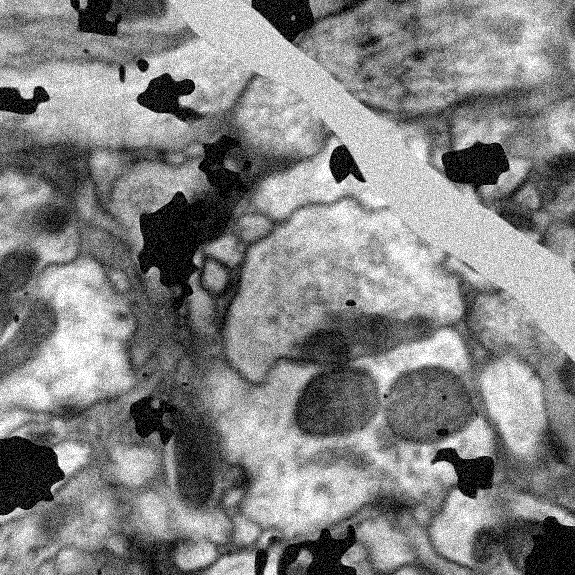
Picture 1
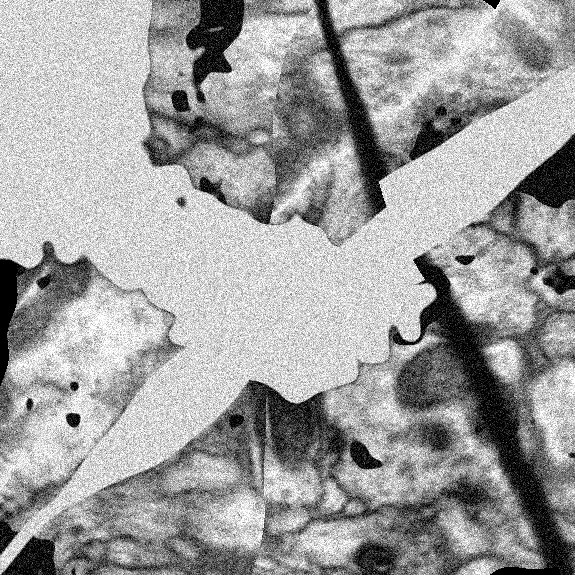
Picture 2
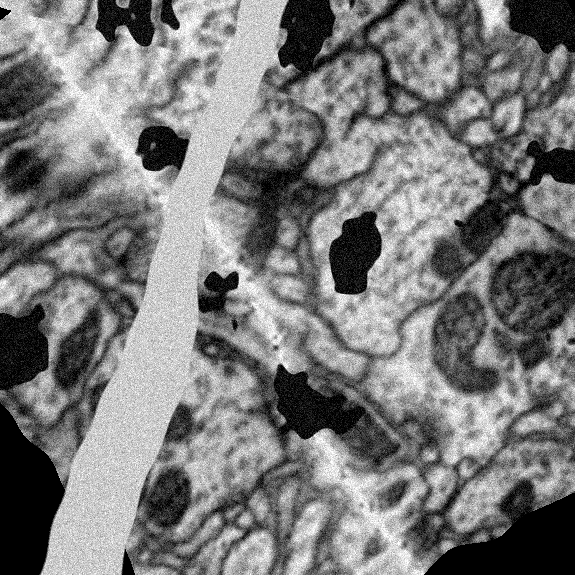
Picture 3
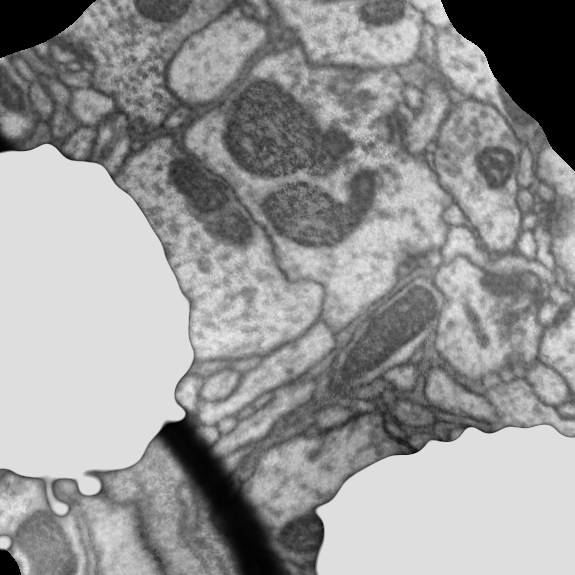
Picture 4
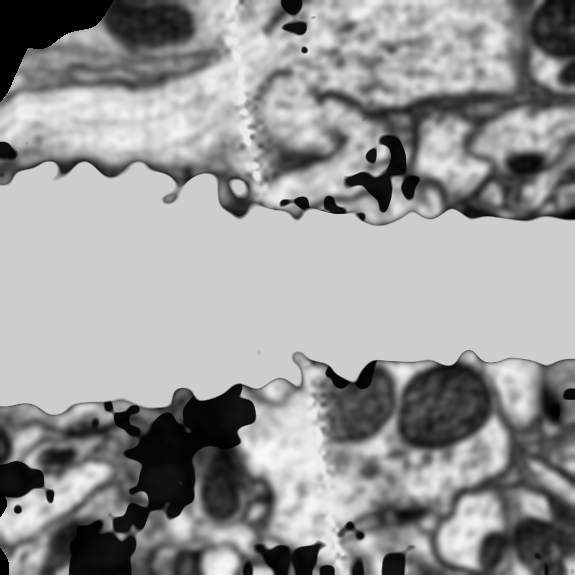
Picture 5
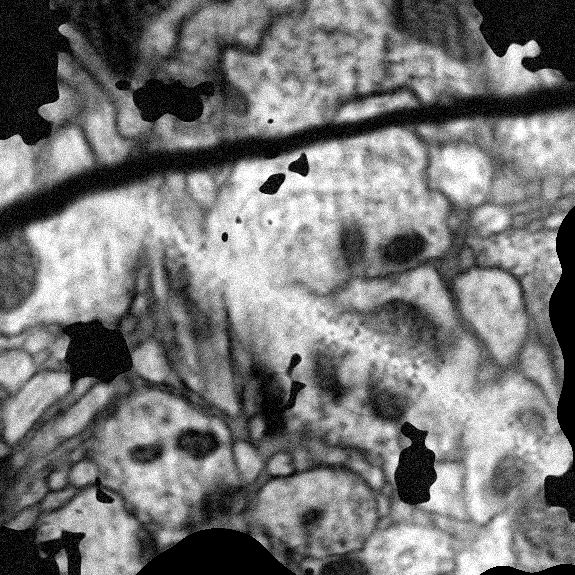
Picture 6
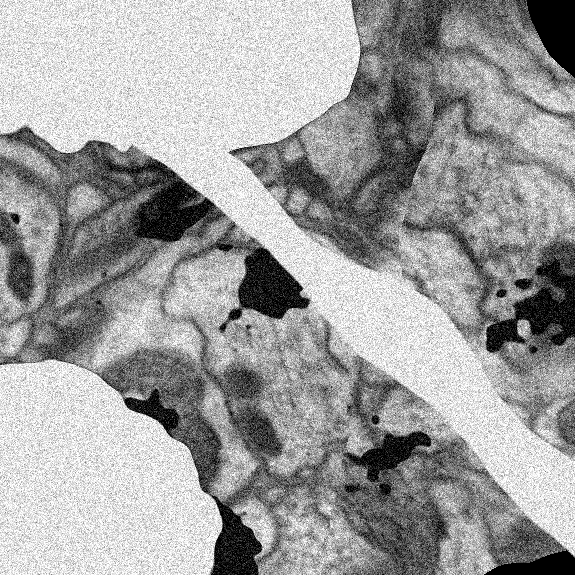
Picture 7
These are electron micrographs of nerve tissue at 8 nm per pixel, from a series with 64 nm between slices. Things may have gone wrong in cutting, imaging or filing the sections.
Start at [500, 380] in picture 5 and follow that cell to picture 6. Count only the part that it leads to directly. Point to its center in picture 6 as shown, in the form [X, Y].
[490, 298]

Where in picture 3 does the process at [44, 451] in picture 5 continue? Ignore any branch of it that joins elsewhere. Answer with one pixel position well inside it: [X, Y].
[204, 569]

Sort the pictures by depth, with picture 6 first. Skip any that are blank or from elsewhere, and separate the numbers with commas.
6, 7, 3, 4, 2, 1, 5

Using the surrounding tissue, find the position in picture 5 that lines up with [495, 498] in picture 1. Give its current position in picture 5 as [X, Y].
[508, 500]

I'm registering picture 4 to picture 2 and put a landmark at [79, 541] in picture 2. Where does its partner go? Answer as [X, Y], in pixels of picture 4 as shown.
[573, 426]

